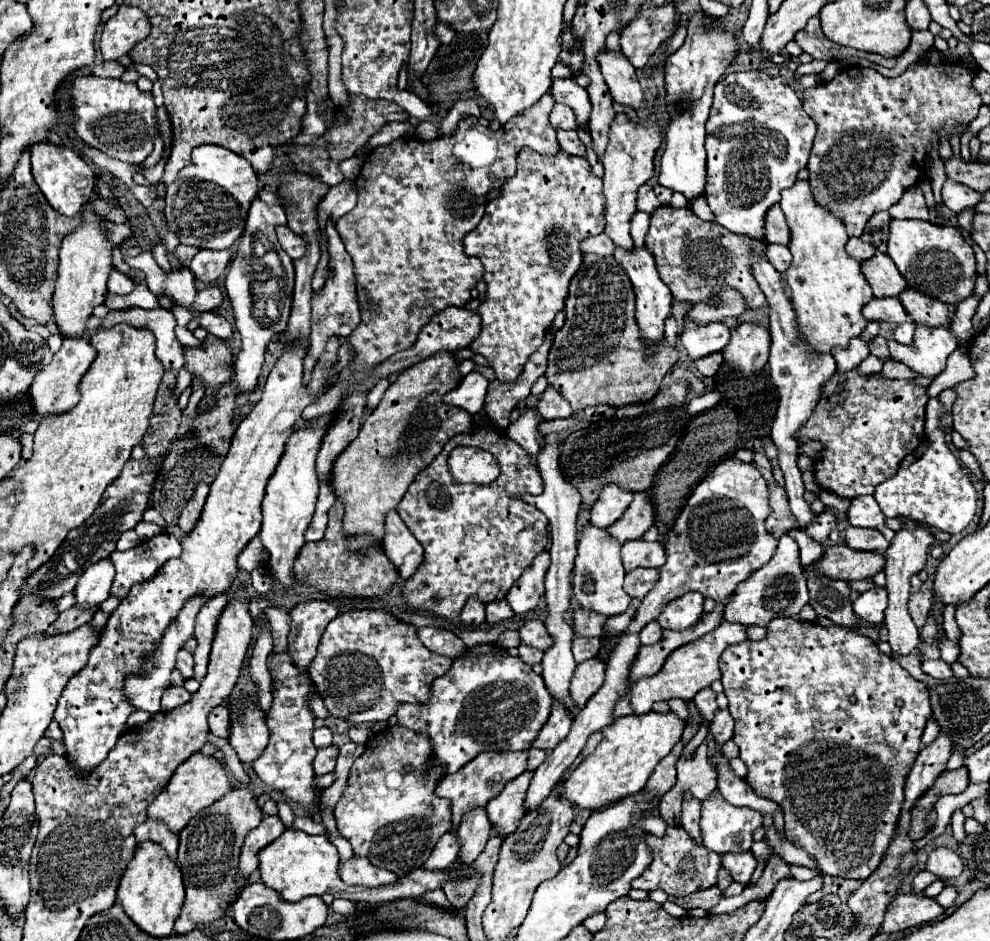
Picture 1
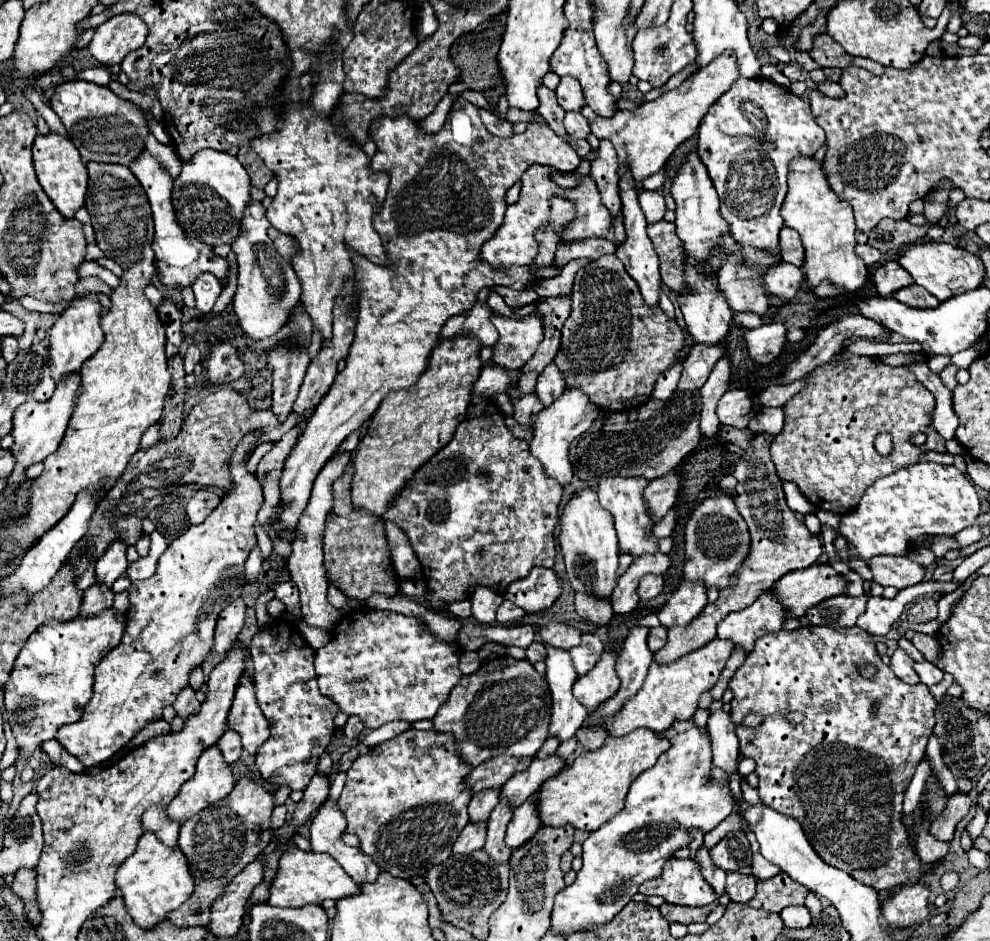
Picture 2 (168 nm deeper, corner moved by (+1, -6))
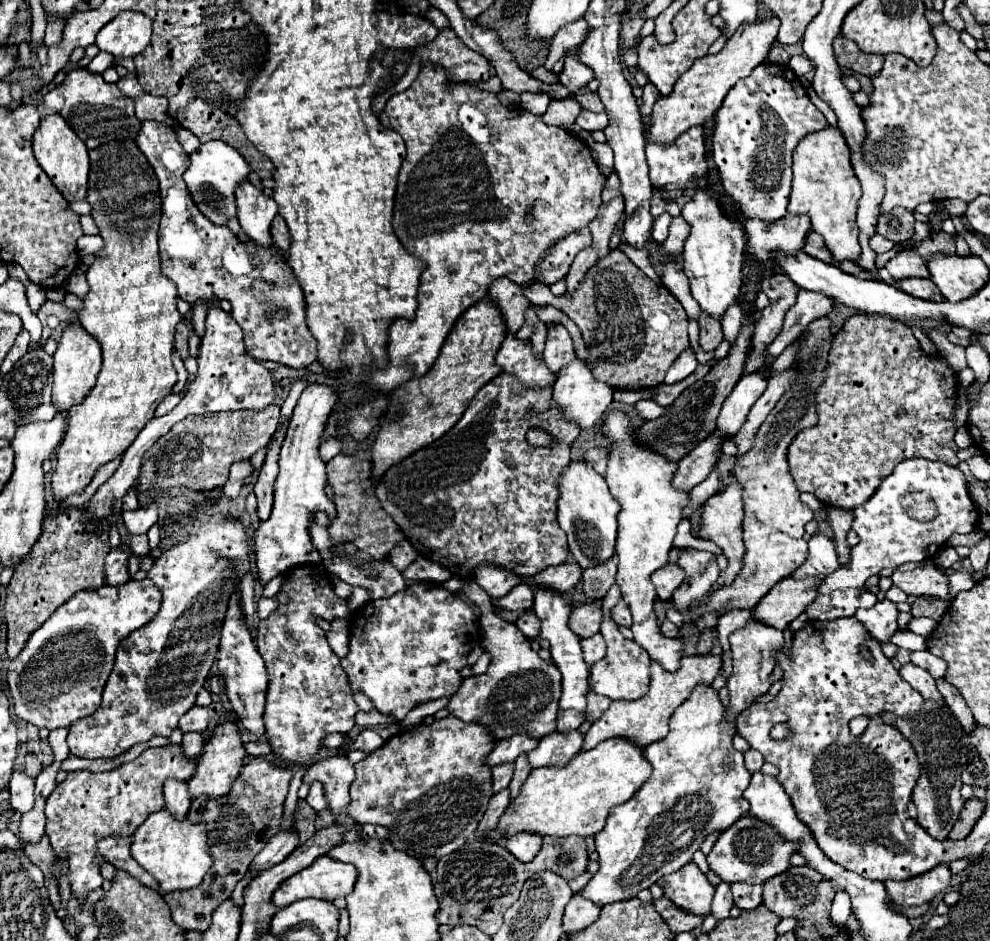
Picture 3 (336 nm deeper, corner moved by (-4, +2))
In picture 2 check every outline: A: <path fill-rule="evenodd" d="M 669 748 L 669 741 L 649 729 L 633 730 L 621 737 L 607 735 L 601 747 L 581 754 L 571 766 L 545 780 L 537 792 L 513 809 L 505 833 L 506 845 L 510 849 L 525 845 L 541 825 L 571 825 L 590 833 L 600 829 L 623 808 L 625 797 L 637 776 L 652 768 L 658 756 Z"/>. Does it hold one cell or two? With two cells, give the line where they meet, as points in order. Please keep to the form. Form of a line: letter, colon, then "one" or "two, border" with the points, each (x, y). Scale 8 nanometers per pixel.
A: two, border (538, 790), (536, 806), (538, 818), (542, 824)

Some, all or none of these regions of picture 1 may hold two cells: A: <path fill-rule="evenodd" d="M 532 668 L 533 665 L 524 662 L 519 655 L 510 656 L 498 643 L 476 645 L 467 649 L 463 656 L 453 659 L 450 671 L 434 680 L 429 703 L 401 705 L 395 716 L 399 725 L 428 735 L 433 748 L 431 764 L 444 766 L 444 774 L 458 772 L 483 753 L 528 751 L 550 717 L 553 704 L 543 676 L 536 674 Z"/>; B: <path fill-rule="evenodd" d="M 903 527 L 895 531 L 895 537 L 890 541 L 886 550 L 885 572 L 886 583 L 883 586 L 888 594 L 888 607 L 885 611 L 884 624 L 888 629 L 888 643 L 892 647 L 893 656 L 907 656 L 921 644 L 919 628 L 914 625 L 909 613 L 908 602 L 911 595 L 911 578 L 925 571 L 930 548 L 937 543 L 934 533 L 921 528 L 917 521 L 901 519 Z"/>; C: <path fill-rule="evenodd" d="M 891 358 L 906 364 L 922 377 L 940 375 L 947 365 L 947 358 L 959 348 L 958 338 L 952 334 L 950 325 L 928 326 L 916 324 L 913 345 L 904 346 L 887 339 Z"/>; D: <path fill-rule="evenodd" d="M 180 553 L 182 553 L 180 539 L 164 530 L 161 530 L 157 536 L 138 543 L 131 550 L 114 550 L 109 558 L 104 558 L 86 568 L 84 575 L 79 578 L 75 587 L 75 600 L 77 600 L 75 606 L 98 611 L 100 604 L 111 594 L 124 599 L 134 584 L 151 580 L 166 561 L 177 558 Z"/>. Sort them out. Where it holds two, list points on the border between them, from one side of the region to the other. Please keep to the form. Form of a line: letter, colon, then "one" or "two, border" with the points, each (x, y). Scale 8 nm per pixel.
A: one
B: one
C: one
D: two, border (109, 558), (114, 569), (113, 581), (110, 586), (111, 593)

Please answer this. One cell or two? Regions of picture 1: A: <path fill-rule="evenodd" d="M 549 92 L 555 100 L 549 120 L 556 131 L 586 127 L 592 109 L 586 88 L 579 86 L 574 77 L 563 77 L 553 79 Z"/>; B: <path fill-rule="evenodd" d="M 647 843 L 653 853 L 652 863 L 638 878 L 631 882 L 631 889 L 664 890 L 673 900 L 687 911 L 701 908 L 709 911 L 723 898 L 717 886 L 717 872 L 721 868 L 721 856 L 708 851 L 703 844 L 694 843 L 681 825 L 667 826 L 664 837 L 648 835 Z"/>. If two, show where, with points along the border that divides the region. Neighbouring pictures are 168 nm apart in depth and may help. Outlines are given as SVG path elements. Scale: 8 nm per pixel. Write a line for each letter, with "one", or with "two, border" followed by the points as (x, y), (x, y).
A: two, border (555, 103), (561, 102), (567, 105), (574, 112), (579, 126)
B: two, border (716, 886), (705, 887), (684, 896), (671, 898)

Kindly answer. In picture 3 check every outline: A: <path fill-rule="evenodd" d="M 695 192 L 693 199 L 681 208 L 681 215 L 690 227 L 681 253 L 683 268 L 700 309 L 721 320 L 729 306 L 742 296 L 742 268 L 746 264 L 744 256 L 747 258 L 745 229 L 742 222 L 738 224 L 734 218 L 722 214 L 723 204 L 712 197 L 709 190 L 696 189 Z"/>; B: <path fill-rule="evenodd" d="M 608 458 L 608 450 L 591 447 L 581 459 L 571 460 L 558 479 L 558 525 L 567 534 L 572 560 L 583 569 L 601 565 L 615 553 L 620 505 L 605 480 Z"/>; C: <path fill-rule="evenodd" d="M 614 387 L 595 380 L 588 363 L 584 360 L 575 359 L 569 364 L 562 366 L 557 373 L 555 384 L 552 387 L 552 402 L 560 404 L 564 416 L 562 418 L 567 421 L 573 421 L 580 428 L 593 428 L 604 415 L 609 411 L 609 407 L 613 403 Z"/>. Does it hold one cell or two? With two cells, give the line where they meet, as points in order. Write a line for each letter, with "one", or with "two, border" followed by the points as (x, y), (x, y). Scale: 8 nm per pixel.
A: one
B: two, border (582, 457), (593, 467), (604, 477)
C: one

